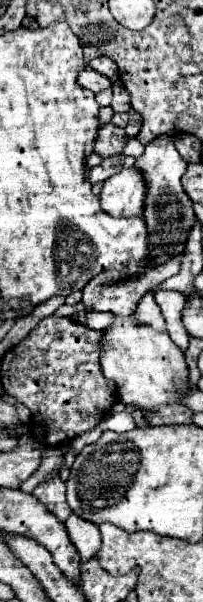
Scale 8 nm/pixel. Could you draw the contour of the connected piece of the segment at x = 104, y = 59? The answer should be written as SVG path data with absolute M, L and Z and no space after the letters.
M98 56L98 58L92 58L90 60L90 66L94 68L94 70L98 70L98 72L102 72L102 74L106 74L112 82L116 82L118 78L118 66L116 66L116 62L112 60L112 58L108 58L108 56Z

